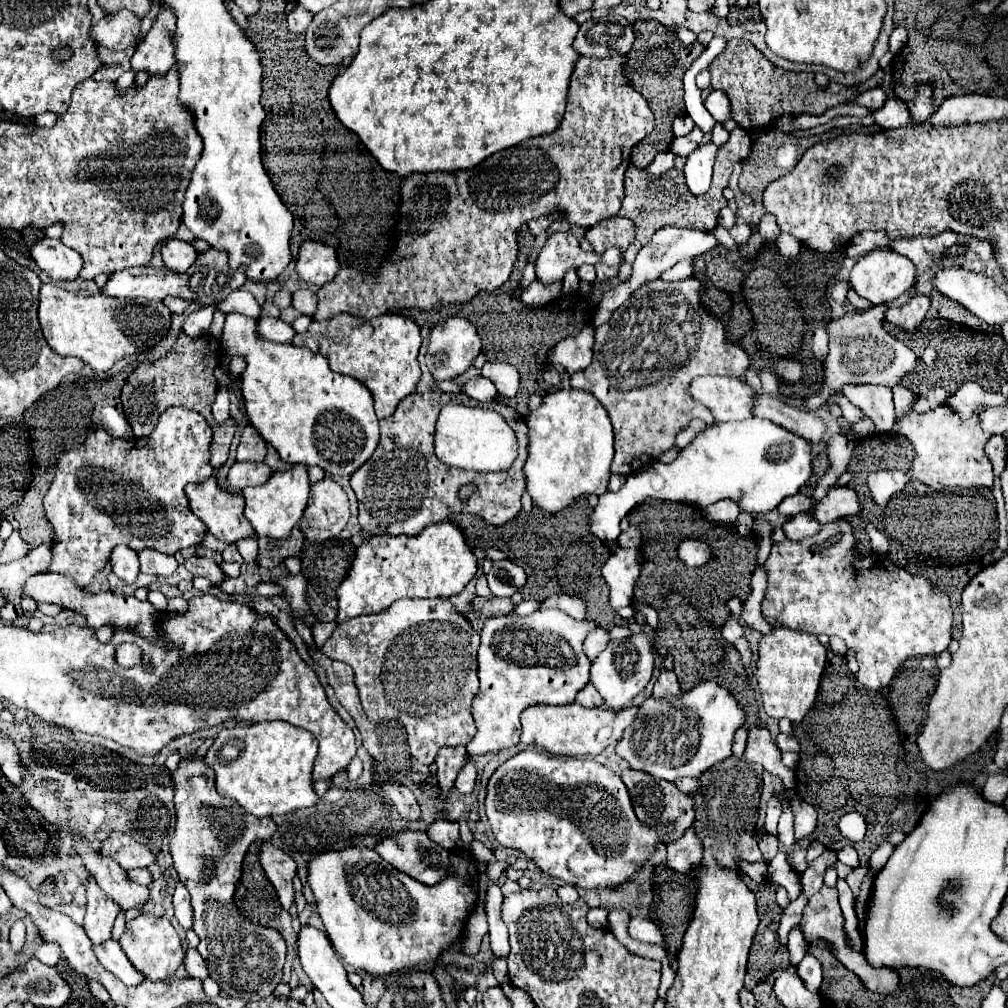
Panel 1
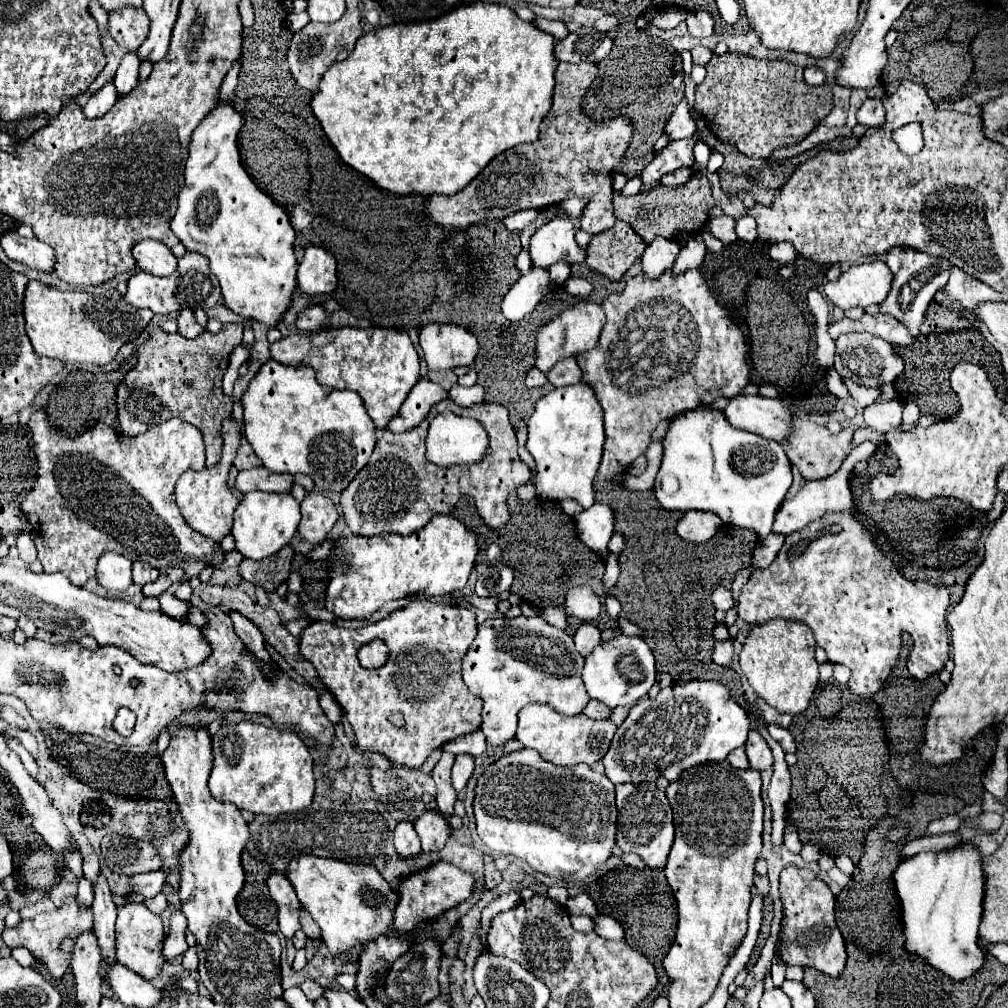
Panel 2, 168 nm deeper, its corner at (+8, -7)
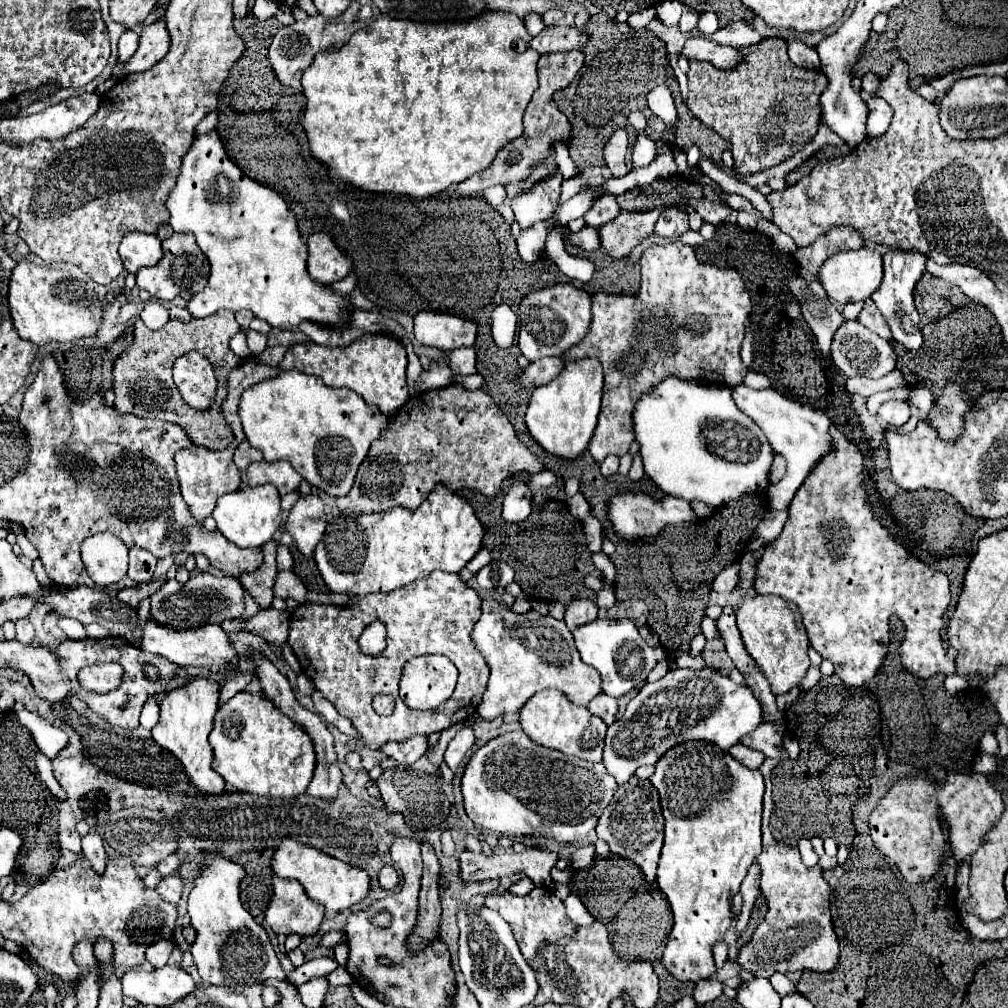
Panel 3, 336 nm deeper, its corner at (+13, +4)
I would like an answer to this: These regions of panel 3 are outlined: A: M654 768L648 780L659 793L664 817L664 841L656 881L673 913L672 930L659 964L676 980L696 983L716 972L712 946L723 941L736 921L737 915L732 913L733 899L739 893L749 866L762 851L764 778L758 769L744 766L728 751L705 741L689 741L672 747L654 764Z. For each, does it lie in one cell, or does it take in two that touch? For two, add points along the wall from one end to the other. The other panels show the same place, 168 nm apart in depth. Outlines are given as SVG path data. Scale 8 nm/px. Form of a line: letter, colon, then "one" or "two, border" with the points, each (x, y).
A: one

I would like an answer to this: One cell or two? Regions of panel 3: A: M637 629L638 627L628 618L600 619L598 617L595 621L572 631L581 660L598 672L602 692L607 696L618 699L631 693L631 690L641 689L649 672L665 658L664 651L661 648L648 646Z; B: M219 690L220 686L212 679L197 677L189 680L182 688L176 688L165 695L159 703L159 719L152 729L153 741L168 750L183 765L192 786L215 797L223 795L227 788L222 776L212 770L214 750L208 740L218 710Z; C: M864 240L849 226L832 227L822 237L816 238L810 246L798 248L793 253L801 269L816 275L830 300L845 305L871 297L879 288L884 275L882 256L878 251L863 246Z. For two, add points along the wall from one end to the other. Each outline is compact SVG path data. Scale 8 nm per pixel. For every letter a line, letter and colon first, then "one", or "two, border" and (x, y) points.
A: one
B: one
C: two, border (863, 247), (831, 255), (815, 274)

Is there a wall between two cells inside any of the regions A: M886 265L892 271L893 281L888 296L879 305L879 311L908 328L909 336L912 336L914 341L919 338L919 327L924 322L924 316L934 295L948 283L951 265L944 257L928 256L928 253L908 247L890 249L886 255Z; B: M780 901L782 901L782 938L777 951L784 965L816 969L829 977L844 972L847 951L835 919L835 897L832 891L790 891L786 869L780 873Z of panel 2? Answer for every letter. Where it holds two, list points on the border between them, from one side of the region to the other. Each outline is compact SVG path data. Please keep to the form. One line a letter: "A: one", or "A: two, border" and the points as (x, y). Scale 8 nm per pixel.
A: one
B: one

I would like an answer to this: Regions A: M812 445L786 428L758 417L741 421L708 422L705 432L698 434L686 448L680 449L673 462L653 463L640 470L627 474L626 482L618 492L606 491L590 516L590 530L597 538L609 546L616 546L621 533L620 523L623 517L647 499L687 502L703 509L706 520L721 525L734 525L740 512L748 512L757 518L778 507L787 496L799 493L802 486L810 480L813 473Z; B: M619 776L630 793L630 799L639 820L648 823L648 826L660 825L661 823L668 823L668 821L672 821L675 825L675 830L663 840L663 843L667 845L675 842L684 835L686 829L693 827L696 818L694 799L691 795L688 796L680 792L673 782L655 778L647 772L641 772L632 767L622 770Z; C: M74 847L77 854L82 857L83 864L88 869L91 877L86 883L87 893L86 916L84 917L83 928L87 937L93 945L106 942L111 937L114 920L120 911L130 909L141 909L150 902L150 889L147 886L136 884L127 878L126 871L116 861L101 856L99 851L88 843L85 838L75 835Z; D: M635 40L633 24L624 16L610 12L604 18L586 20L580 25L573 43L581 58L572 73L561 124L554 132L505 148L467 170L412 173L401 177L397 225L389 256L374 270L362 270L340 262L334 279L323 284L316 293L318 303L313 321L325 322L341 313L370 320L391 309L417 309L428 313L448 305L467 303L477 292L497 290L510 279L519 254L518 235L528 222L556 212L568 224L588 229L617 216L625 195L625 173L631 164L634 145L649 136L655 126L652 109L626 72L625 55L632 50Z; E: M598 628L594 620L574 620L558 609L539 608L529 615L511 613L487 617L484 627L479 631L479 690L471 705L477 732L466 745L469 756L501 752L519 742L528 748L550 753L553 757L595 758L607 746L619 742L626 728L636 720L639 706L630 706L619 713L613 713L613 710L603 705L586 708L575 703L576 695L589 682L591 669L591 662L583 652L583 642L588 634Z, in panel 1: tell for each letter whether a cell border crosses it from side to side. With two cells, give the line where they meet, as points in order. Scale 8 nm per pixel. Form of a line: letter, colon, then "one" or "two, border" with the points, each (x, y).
A: two, border (703, 509), (715, 501), (728, 498), (733, 499), (741, 511)
B: one
C: two, border (90, 878), (106, 893), (122, 908)
D: two, border (624, 55), (602, 57), (581, 57)
E: two, border (574, 703), (559, 705), (534, 703), (528, 705), (520, 713), (519, 741)

